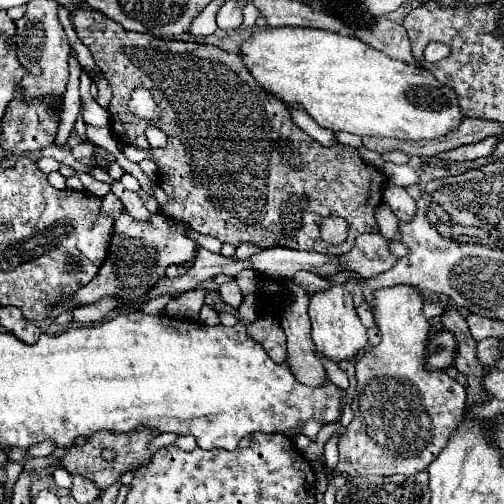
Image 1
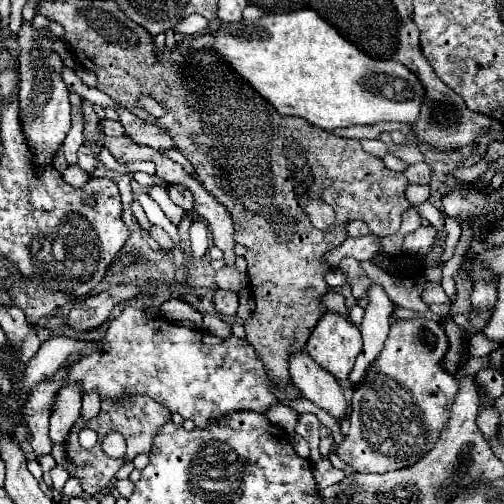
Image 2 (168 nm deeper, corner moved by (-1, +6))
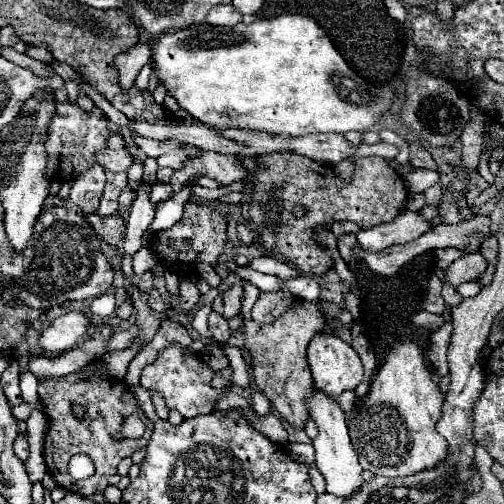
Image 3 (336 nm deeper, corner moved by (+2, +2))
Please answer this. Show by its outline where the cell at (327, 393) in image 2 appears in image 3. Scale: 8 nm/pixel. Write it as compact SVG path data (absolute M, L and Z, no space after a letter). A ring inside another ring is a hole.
M315 388L315 392L311 392L309 400L307 400L307 408L311 414L311 420L317 424L319 428L319 436L313 440L313 448L315 448L315 466L321 470L321 474L325 476L327 482L327 492L335 494L335 496L351 496L361 484L361 466L357 462L357 452L351 446L349 434L347 434L347 422L345 422L345 412L341 410L341 406L335 402L335 398L325 396L321 390Z

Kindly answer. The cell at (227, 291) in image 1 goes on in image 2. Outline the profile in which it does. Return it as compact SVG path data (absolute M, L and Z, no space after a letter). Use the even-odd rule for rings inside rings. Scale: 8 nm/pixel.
M218 288L214 294L214 308L222 316L236 316L238 296L232 296L232 292L224 292Z

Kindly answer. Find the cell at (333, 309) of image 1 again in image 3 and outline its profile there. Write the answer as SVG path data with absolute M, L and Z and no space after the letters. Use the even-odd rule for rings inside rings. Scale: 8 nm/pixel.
M317 332L309 342L307 360L309 360L315 388L323 390L331 398L339 396L343 390L353 390L363 378L363 366L359 354L347 342L343 342L343 338L337 336L335 332Z

